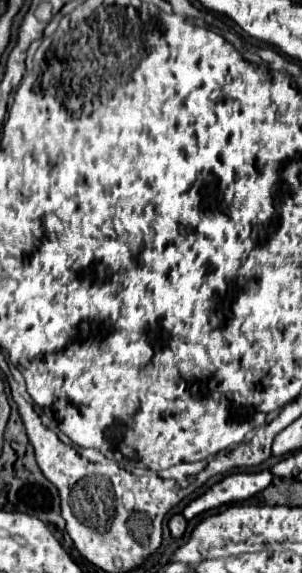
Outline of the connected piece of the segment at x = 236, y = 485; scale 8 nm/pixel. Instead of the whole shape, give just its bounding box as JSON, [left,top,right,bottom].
[183,471,273,521]

